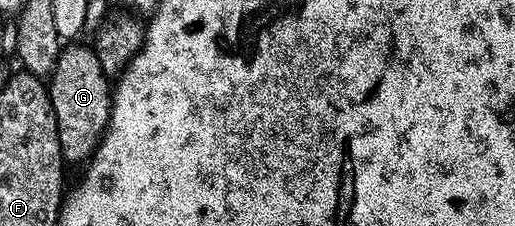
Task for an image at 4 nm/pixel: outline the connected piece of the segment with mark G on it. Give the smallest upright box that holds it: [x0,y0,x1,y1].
[47,47,113,165]

